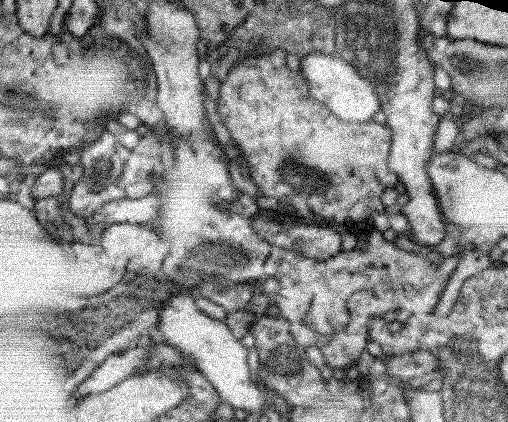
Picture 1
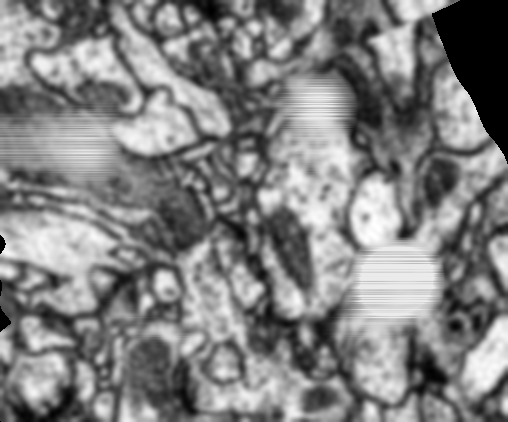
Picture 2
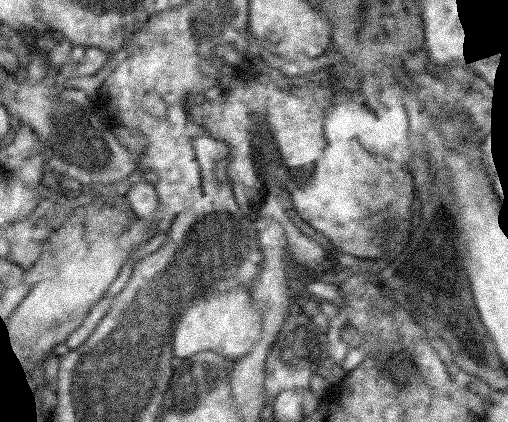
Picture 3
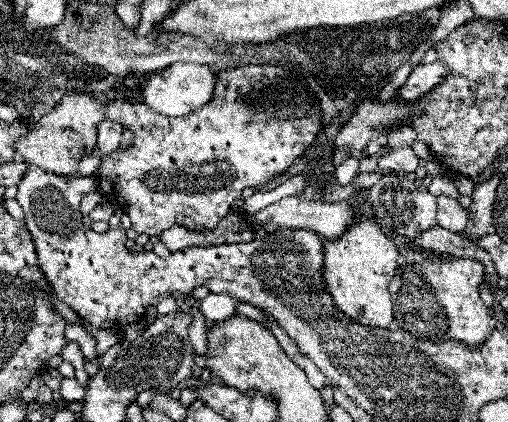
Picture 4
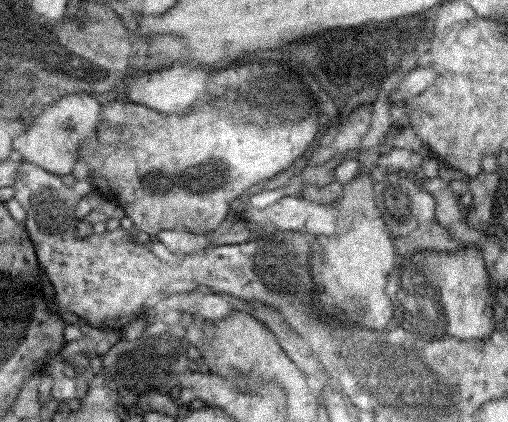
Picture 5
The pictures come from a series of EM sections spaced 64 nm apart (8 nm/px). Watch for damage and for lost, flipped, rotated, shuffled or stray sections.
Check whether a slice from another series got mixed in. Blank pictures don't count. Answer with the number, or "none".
none

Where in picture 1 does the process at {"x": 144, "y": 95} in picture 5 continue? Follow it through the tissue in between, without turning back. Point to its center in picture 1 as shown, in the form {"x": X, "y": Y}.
{"x": 331, "y": 83}

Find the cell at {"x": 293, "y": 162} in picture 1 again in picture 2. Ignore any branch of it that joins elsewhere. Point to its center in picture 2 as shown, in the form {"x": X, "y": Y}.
{"x": 305, "y": 247}

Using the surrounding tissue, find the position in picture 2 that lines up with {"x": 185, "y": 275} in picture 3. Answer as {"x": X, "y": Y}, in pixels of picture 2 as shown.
{"x": 162, "y": 190}

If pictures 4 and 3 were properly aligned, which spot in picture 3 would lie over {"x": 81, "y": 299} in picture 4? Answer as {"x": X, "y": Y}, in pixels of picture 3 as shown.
{"x": 129, "y": 59}

